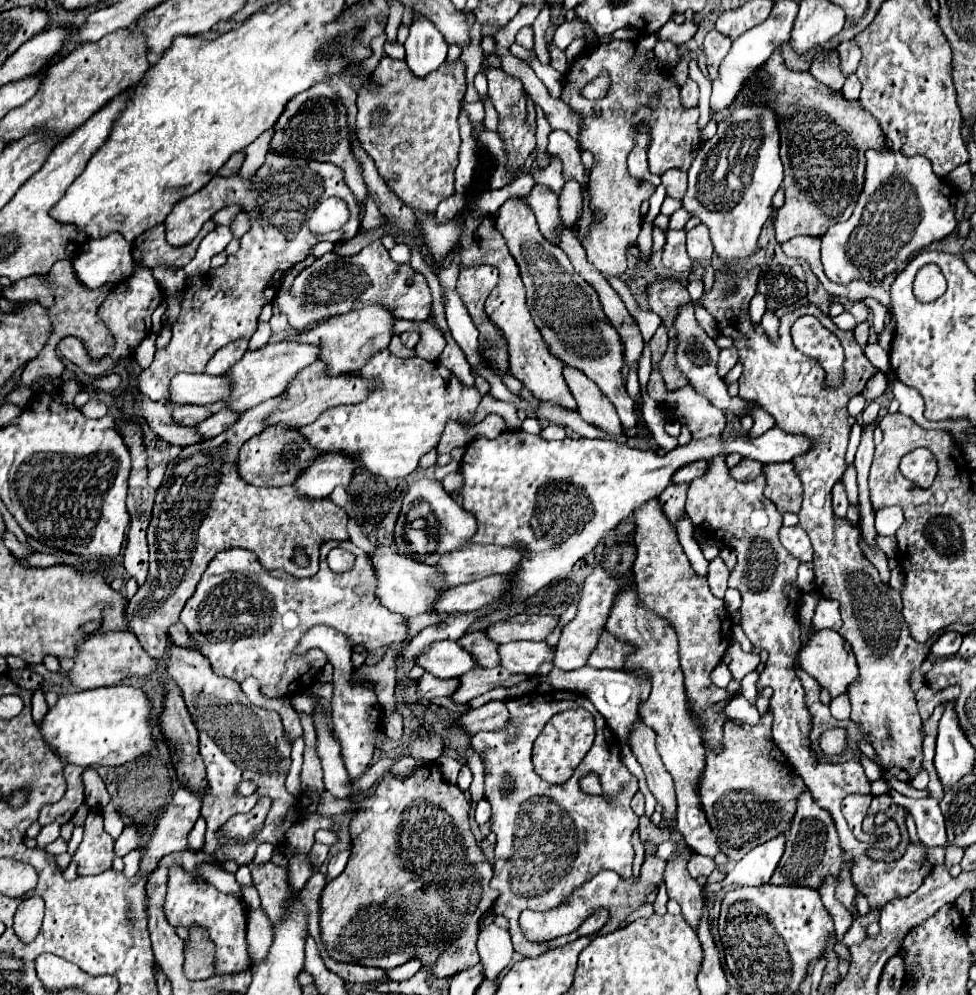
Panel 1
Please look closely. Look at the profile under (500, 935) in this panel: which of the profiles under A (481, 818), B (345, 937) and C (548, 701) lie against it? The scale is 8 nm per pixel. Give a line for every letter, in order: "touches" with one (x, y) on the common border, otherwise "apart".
A: apart
B: touches (476, 945)
C: touches (511, 941)

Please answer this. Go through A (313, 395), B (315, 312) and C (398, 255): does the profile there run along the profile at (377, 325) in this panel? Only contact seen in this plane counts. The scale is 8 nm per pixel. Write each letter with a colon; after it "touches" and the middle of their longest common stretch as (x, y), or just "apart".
A: touches (330, 374)
B: touches (351, 311)
C: apart

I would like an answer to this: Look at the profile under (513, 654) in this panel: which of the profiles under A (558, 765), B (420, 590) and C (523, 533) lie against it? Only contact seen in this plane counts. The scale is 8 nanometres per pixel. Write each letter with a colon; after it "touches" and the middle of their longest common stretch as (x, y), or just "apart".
A: apart
B: apart
C: apart

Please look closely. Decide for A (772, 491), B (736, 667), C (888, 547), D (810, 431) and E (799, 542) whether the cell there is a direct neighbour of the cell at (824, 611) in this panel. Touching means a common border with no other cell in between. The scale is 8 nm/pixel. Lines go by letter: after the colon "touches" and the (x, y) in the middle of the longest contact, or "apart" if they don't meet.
A: apart
B: apart
C: apart
D: touches (839, 609)
E: apart

